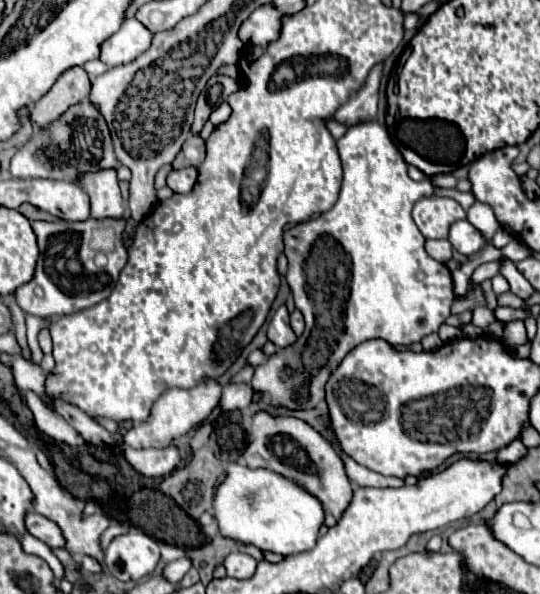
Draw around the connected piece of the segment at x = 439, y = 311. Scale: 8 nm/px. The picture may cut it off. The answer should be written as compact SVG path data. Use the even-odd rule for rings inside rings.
M360 121L356 125L348 125L346 133L336 143L344 169L342 189L336 205L318 219L298 223L294 231L284 231L284 253L288 257L286 279L292 289L296 309L300 309L306 319L306 329L294 341L294 345L278 349L266 359L264 365L258 365L254 371L250 385L254 393L268 395L268 405L272 409L316 409L326 397L324 387L330 373L338 369L342 357L346 357L350 349L370 339L384 339L390 345L404 347L418 343L422 337L438 331L438 327L450 317L450 305L454 301L452 275L448 267L428 257L424 249L426 239L410 215L412 205L418 199L434 193L432 183L412 181L408 177L408 163L404 161L402 153L398 153L388 129L378 121ZM420 271L424 273L422 281L418 279Z

